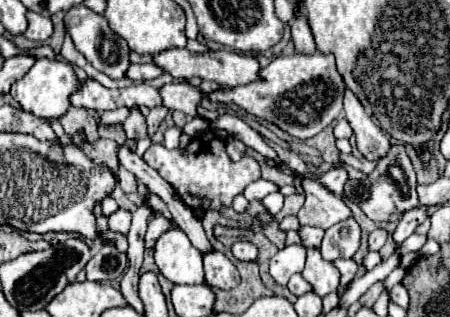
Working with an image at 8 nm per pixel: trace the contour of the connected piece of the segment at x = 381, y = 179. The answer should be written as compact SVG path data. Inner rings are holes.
M396 143L392 145L392 149L388 151L386 157L382 157L376 165L376 169L362 181L362 185L350 185L350 181L346 183L346 189L344 189L344 197L348 197L350 201L354 201L372 221L378 221L378 223L388 223L388 221L396 221L400 215L404 215L406 211L418 207L418 197L416 197L416 173L412 169L412 163L406 155L406 149L402 143ZM392 165L398 165L404 175L406 175L406 183L408 183L408 195L402 197L402 193L398 191L398 187L388 179L388 167ZM360 187L368 187L370 189L370 197L368 199L362 199L362 193L360 193Z

